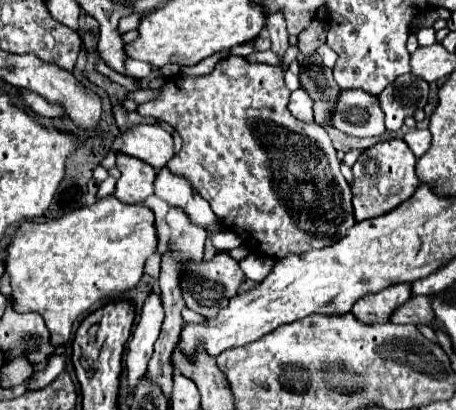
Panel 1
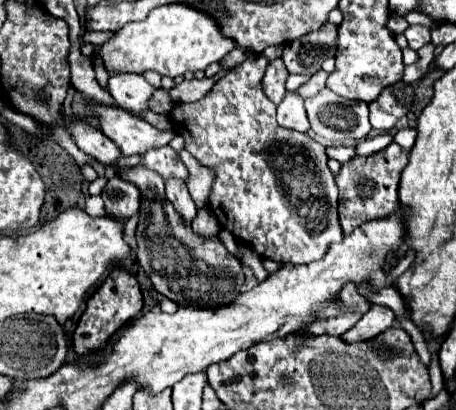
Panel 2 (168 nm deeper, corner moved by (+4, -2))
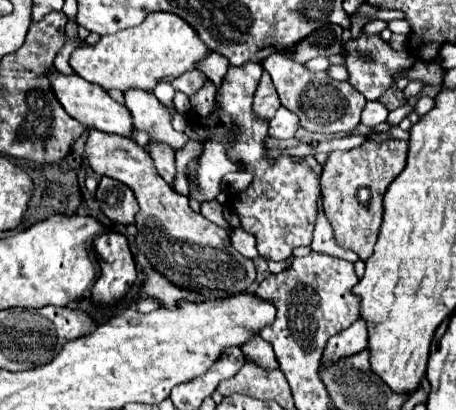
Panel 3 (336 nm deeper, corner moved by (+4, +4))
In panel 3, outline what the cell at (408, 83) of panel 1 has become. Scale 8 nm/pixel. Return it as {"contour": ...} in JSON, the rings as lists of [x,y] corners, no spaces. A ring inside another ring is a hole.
{"contour":[[[368,101],[366,107],[364,107],[364,113],[360,117],[360,123],[362,125],[368,125],[368,127],[376,127],[378,123],[386,121],[386,117],[388,117],[388,109],[382,103]]]}

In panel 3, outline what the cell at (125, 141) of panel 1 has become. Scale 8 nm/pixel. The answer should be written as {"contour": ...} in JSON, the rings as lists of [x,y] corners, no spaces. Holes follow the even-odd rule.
{"contour":[[[54,69],[52,71],[52,91],[56,93],[56,99],[60,99],[60,105],[64,107],[64,111],[72,119],[80,121],[82,125],[94,127],[94,129],[104,131],[104,133],[116,133],[116,135],[130,137],[132,127],[134,127],[130,111],[124,105],[116,103],[102,87],[98,87],[94,83],[88,83],[78,75],[64,75],[64,73],[58,73]]]}

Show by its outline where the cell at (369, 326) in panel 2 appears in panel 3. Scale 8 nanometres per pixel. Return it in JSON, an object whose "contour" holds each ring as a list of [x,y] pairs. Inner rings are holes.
{"contour":[[[358,319],[354,325],[350,325],[348,329],[344,329],[342,333],[330,337],[326,349],[324,349],[324,357],[322,357],[322,369],[346,359],[350,355],[356,355],[360,351],[366,349],[368,343],[368,331],[366,331],[366,323],[362,319]]]}

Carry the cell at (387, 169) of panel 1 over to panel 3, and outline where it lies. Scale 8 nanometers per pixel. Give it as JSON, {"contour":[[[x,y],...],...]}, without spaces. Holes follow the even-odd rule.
{"contour":[[[386,139],[382,143],[364,141],[350,151],[332,151],[324,163],[320,189],[324,195],[324,211],[334,227],[336,241],[366,261],[378,239],[382,223],[382,199],[388,185],[402,173],[406,165],[408,143],[402,139]]]}

